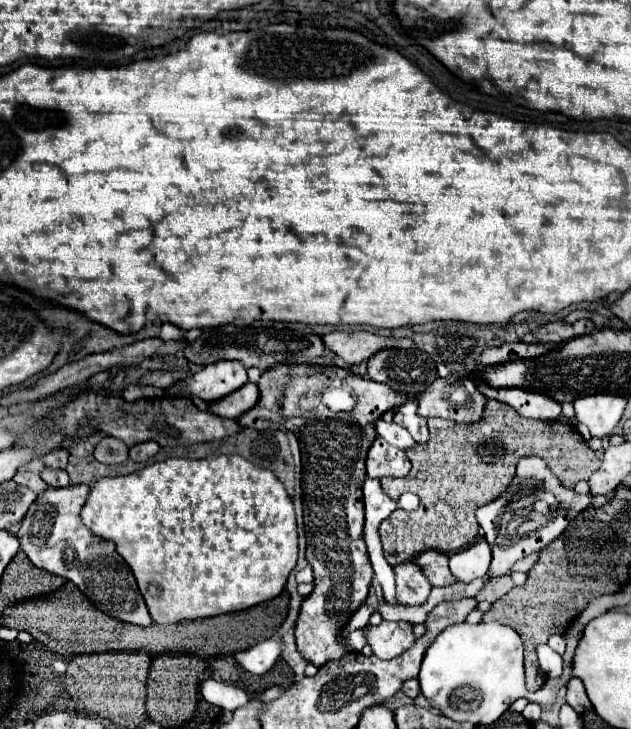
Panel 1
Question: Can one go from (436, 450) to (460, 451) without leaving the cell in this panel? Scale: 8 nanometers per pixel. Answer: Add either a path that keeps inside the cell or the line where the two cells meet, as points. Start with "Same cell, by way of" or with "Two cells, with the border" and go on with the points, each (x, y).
Same cell, by way of (448, 449)

